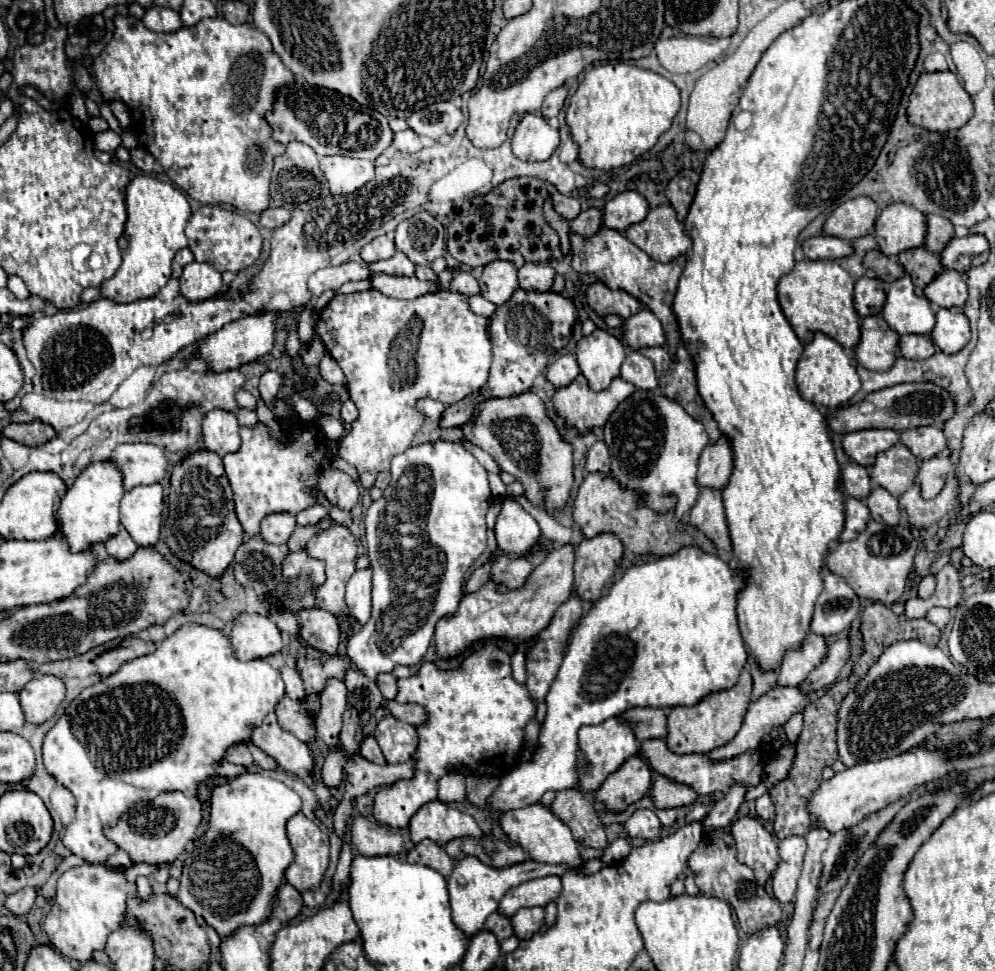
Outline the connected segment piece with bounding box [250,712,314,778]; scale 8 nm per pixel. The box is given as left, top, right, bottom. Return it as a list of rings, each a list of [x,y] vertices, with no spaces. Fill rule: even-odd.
[[[270,712],[266,720],[262,720],[262,724],[252,726],[250,742],[268,756],[272,756],[278,762],[278,766],[290,774],[306,778],[314,768],[308,744],[298,740],[292,732],[280,728],[274,712]]]

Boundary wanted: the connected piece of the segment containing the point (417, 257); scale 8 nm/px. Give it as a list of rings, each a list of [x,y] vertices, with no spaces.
[[[418,212],[398,224],[394,244],[416,266],[430,266],[444,252],[444,236],[446,230],[434,216]]]

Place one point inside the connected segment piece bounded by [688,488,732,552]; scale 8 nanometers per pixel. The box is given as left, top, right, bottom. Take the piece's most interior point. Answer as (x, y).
(707, 515)

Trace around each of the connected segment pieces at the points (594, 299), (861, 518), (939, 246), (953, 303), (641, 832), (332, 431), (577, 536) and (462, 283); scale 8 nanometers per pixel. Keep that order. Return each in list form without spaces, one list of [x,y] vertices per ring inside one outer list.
[[[594,282],[592,286],[588,286],[586,288],[586,298],[588,298],[588,306],[600,318],[604,318],[608,314],[616,314],[616,316],[628,318],[628,316],[636,314],[642,308],[642,304],[636,298],[632,298],[628,292],[610,290],[602,282]]]
[[[846,498],[844,504],[846,504],[846,510],[844,510],[846,520],[844,520],[844,530],[840,534],[840,542],[850,542],[866,528],[870,512],[868,512],[864,500]]]
[[[934,214],[926,216],[924,248],[928,252],[934,252],[938,256],[944,250],[944,246],[950,242],[952,236],[954,236],[954,226],[950,224],[950,220],[946,220],[942,216],[934,216]]]
[[[942,270],[924,288],[924,296],[934,306],[940,306],[940,308],[962,308],[966,298],[968,298],[968,292],[966,292],[966,284],[958,272]]]
[[[636,810],[624,824],[624,830],[628,838],[654,840],[656,836],[660,836],[662,826],[660,826],[658,816],[652,810]]]
[[[324,414],[324,416],[320,418],[320,428],[322,428],[322,432],[324,432],[324,436],[326,436],[326,438],[338,440],[338,438],[342,436],[342,432],[344,432],[344,422]]]
[[[522,494],[522,496],[512,496],[512,500],[516,500],[526,512],[530,512],[530,514],[534,516],[534,520],[538,522],[542,534],[544,534],[548,540],[552,540],[552,542],[556,542],[556,544],[560,544],[560,546],[562,546],[562,544],[578,544],[578,542],[582,540],[582,532],[580,532],[580,530],[564,528],[564,526],[558,524],[546,510],[540,510],[540,508],[536,508],[534,504],[530,504],[524,494]]]
[[[460,272],[460,274],[456,274],[456,276],[450,280],[450,292],[478,294],[478,292],[480,292],[480,288],[478,288],[476,278],[472,278],[472,276],[470,276],[470,274],[466,274],[466,272]]]

